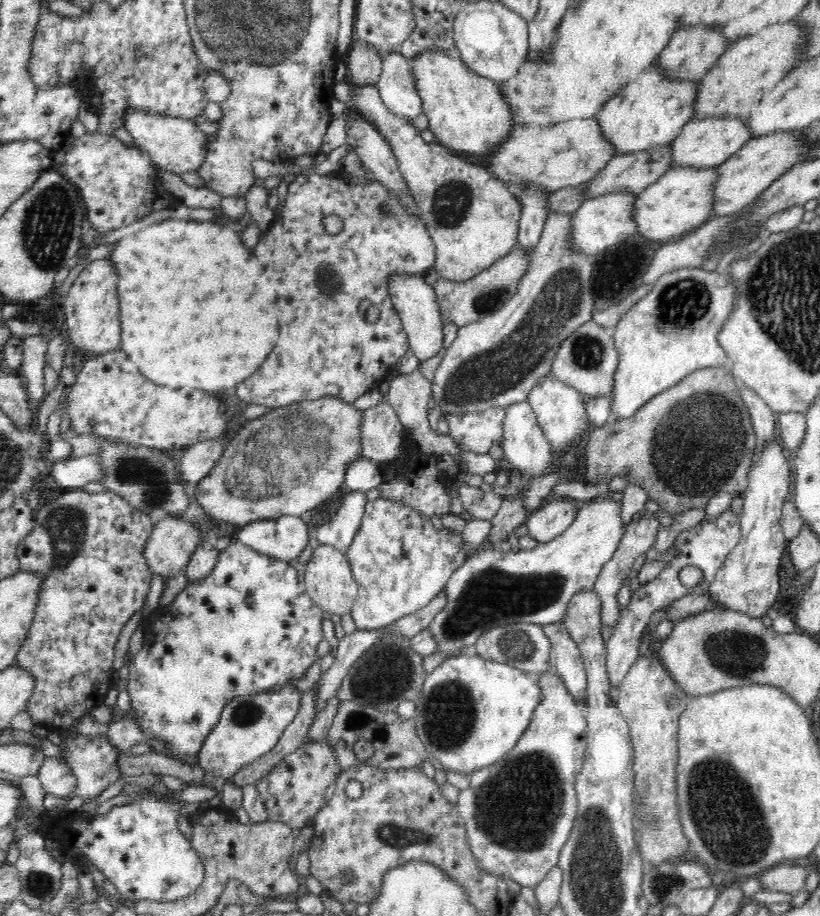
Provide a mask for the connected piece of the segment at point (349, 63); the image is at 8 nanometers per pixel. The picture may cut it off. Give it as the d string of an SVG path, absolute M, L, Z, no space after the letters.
M352 40L352 44L348 52L345 55L347 74L344 80L352 83L352 85L376 85L378 78L382 72L382 57L380 53L373 52L372 48L366 48L364 44L355 43L355 40Z

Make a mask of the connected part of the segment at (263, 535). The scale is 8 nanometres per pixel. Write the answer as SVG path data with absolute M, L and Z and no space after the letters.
M282 516L254 521L238 529L236 540L264 556L294 563L308 544L312 531L312 526L304 520L306 518Z

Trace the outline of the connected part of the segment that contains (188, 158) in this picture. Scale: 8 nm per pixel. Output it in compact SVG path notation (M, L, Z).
M132 109L127 114L124 127L132 135L134 145L149 157L155 166L181 175L198 170L199 166L206 160L208 154L207 136L199 130L198 121L189 121L184 118L160 117L142 111Z

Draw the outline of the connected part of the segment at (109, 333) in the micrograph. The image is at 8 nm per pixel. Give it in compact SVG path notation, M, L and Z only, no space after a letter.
M94 260L84 266L65 296L62 308L67 328L65 337L77 350L88 352L88 356L94 357L121 348L117 278L112 260Z

